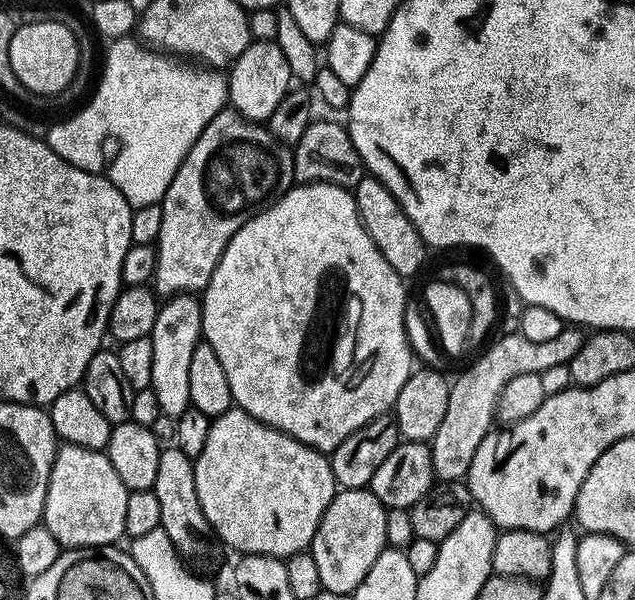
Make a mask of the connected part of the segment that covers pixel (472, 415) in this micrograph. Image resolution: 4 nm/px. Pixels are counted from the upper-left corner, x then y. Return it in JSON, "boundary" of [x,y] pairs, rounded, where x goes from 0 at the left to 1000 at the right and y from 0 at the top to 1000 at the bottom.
{"boundary":[[[890,542],[885,555],[872,562],[868,568],[833,568],[822,562],[816,552],[806,552],[781,567],[765,587],[762,587],[734,618],[728,620],[710,637],[706,652],[702,693],[696,695],[696,703],[690,708],[690,720],[676,737],[679,748],[679,778],[680,790],[691,803],[706,803],[709,800],[729,800],[735,790],[740,768],[745,767],[746,755],[759,733],[770,727],[775,702],[780,703],[784,685],[784,667],[791,648],[809,628],[820,627],[822,622],[850,623],[860,615],[869,615],[872,608],[894,605],[917,582],[923,558],[912,543]]]}

